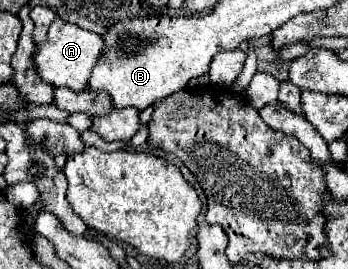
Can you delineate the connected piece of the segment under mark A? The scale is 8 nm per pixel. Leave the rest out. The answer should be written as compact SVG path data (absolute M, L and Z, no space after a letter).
M55 18L49 26L47 42L37 46L33 60L35 60L39 76L45 82L53 84L55 88L65 86L65 88L81 92L81 90L87 90L87 80L91 78L93 66L99 62L101 52L103 52L103 36L89 32L77 24L67 22L67 20Z

